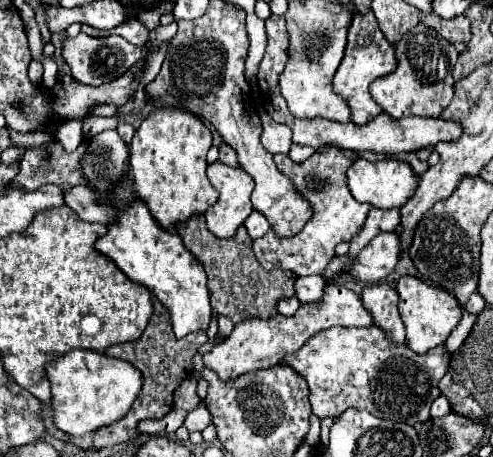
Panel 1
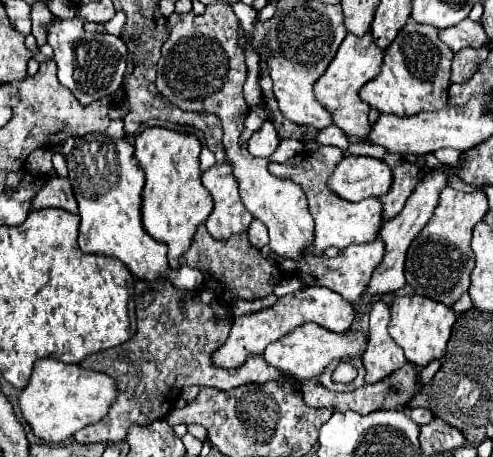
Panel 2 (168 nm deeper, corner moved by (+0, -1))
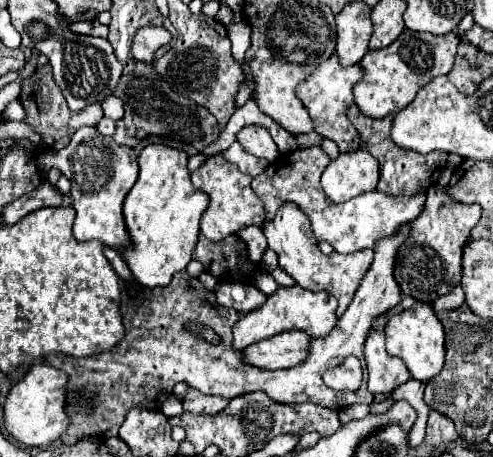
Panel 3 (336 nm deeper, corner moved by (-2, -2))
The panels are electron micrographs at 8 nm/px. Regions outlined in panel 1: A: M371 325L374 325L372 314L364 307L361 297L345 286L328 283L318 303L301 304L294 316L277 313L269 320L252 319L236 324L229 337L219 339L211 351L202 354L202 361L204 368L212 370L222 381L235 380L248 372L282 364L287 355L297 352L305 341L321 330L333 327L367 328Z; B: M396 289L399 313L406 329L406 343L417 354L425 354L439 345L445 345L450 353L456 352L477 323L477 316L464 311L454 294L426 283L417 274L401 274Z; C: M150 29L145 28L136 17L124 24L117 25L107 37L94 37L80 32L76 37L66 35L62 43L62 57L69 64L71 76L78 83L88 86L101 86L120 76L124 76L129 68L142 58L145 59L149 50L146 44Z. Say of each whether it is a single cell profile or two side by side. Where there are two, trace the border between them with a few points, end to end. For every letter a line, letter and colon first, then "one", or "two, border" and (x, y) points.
A: one
B: two, border (464, 311), (444, 341), (444, 344)
C: two, border (110, 33), (120, 35), (135, 45), (145, 46)

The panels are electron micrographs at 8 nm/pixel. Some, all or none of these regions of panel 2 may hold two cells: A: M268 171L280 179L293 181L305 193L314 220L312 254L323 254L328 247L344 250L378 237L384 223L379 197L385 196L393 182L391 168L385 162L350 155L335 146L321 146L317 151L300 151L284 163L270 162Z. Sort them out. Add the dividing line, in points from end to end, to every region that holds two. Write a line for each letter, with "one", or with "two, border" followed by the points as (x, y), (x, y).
A: two, border (345, 153), (326, 179), (326, 186), (349, 201), (357, 201), (372, 195), (378, 198)

